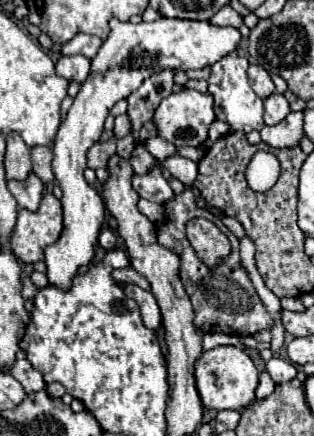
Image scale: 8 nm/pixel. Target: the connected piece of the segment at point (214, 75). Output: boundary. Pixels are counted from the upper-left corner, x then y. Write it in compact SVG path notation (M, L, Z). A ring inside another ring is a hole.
M226 55L220 61L212 65L212 73L208 77L208 93L214 97L214 107L216 107L216 117L220 121L226 121L234 131L244 131L250 133L252 129L260 129L260 113L262 109L262 99L252 91L248 83L248 59L238 57L238 55Z

